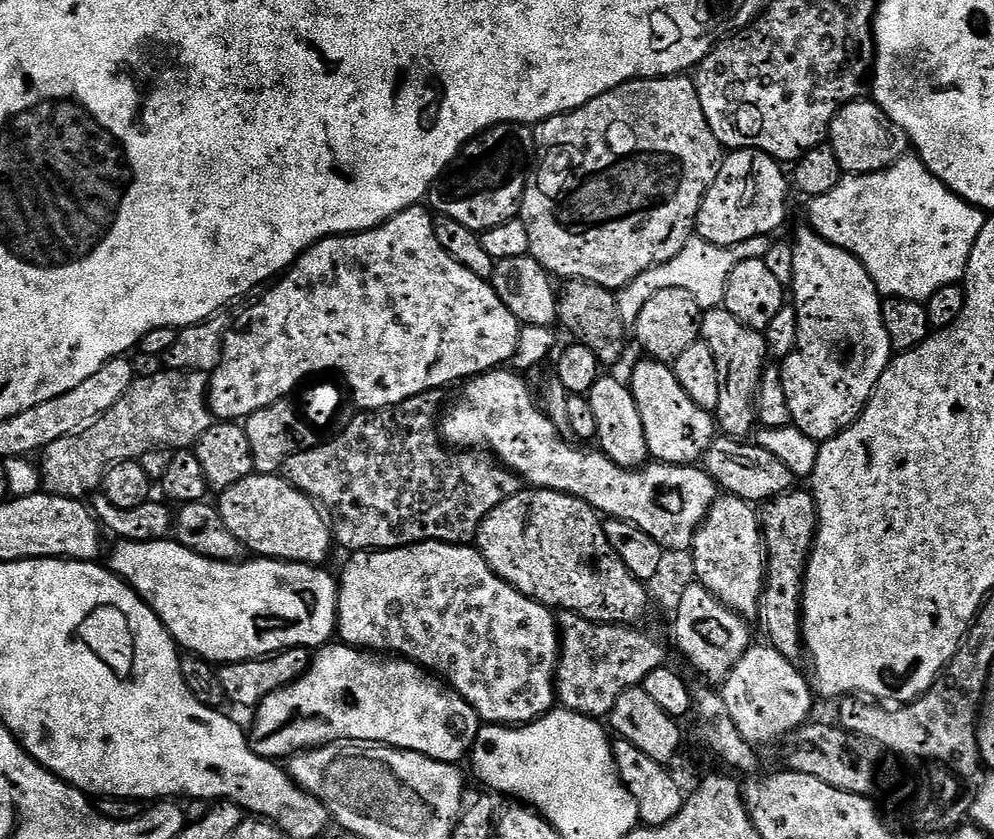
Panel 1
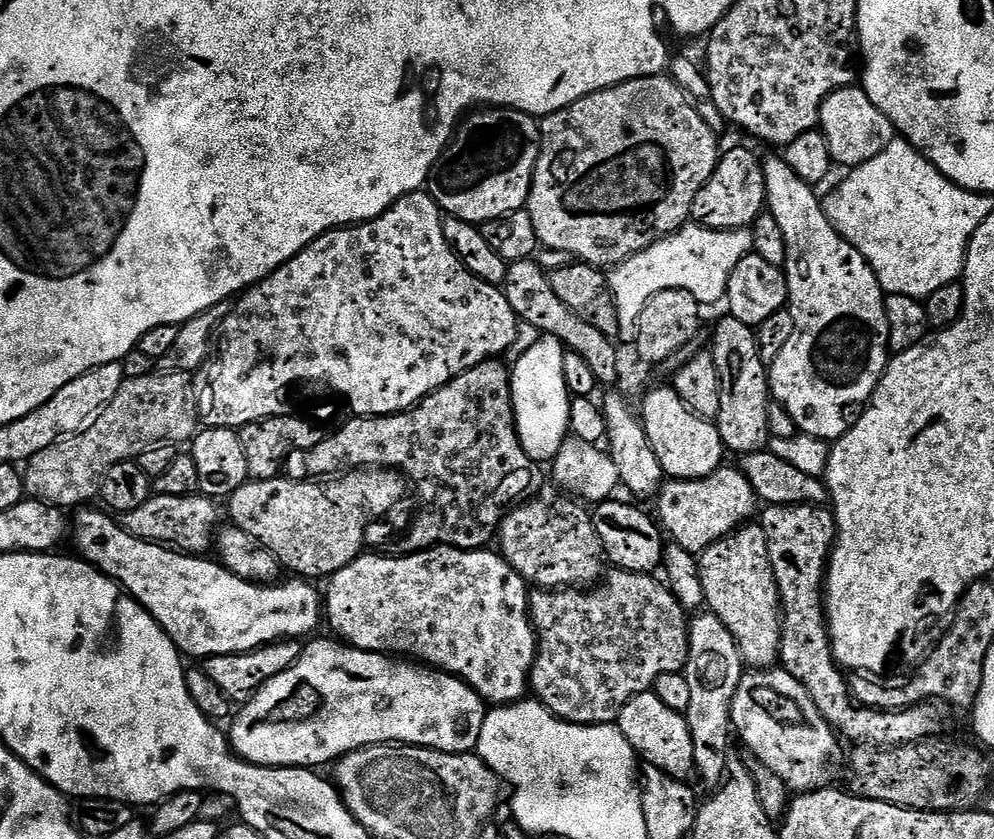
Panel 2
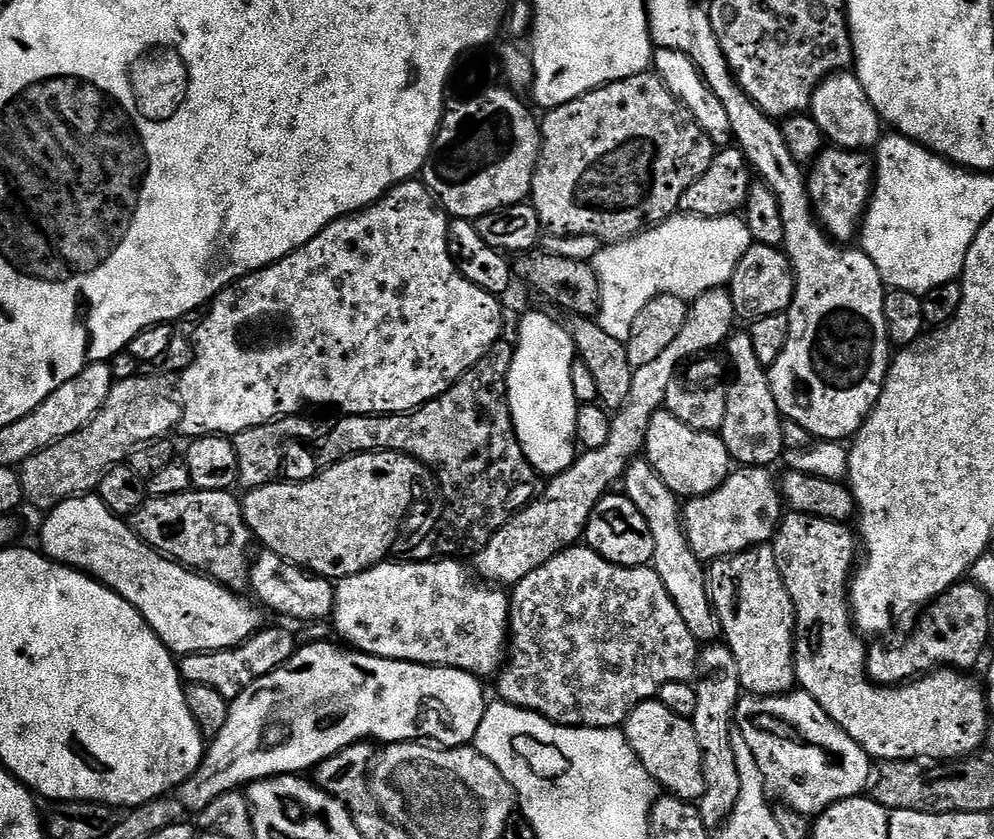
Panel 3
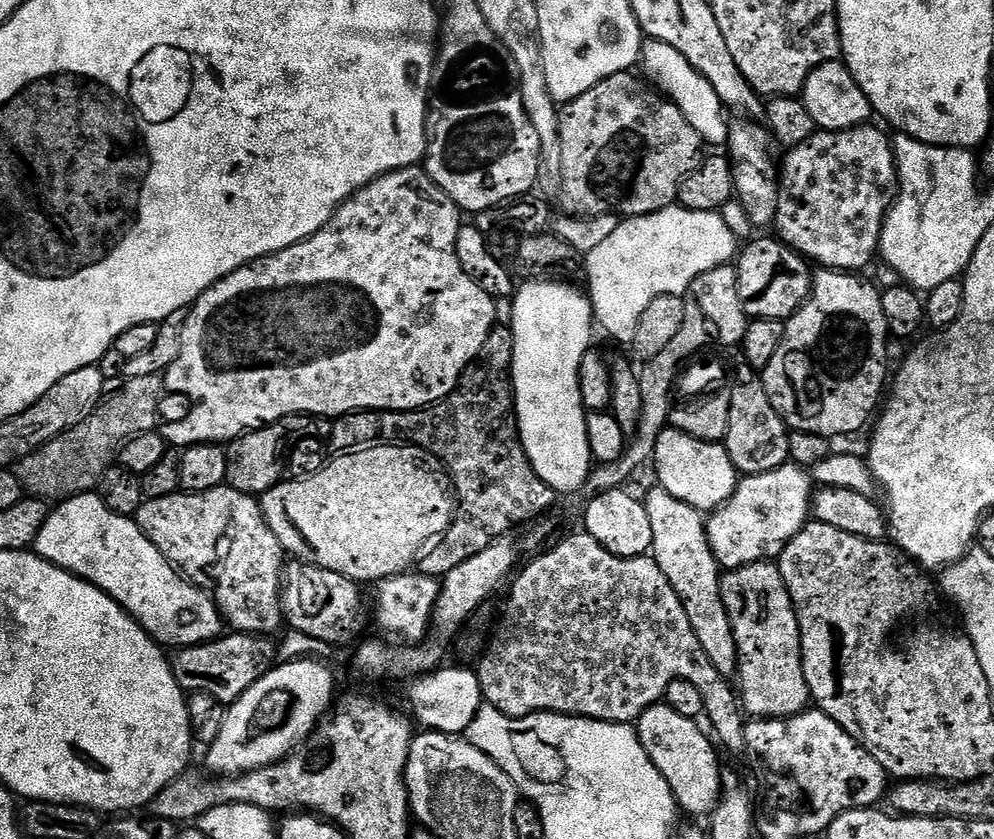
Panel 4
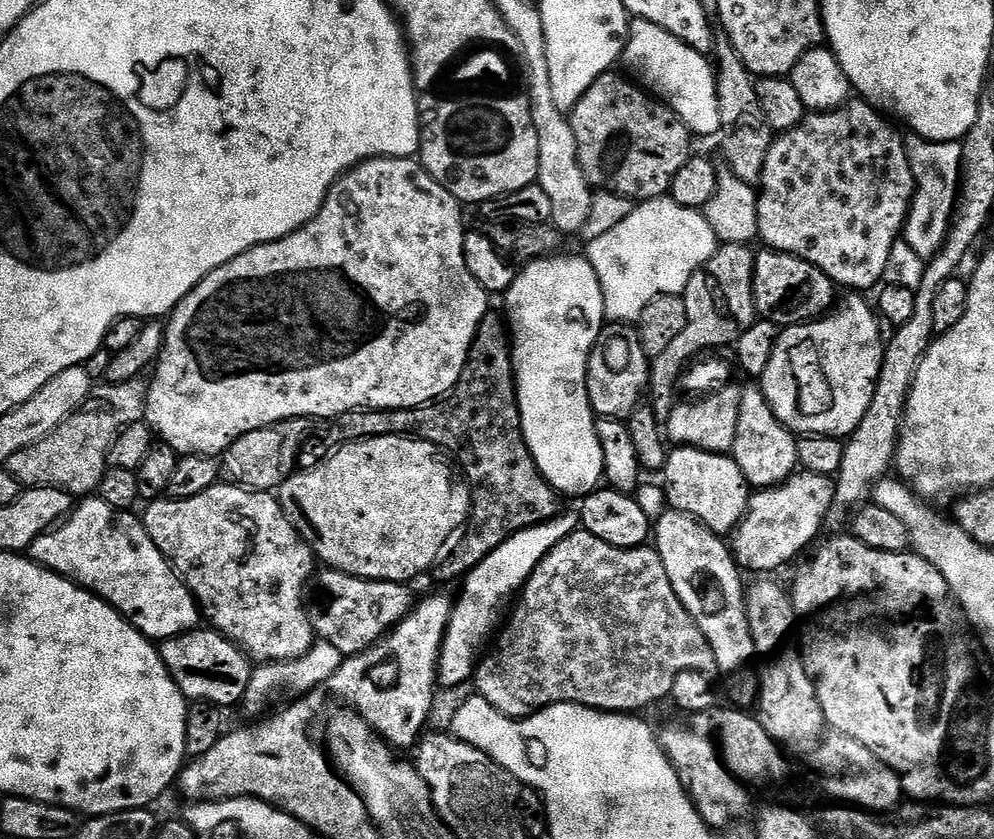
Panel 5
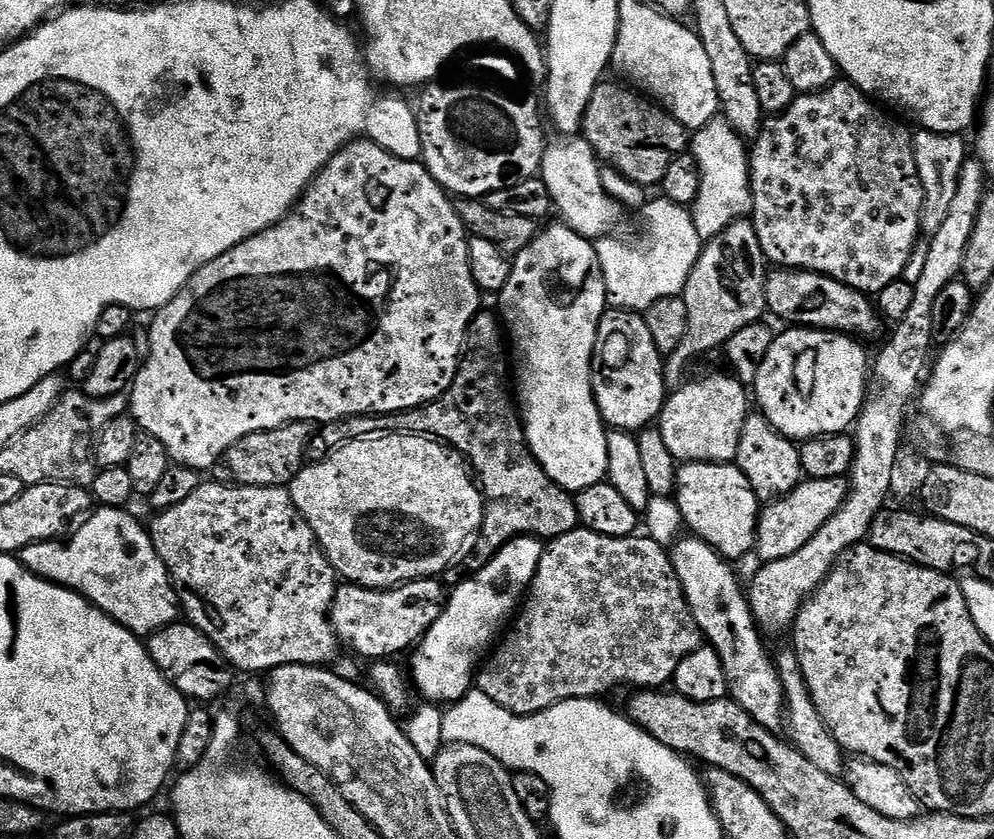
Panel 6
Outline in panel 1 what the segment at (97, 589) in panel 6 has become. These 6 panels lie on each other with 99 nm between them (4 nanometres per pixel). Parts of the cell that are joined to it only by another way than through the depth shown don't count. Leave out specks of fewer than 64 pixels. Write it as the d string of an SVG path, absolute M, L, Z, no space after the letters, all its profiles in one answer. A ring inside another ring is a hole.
M175 538L151 540L150 542L120 540L117 545L117 548L112 552L111 571L127 582L152 607L154 614L158 614L158 618L166 626L166 630L172 635L172 639L185 653L200 656L202 659L210 660L213 664L219 666L242 662L243 660L267 658L273 656L275 652L285 652L287 648L319 650L337 635L336 598L338 595L338 580L335 575L331 576L327 572L327 567L315 564L295 564L289 560L269 560L267 558L245 558L234 564L224 564L220 560L202 558L202 554L194 554L194 550L186 550L186 546L179 544Z

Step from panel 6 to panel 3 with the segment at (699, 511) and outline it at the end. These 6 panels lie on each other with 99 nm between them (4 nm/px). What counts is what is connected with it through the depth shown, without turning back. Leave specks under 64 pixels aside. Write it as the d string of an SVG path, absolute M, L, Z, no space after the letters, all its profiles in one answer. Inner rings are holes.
M666 410L654 414L650 430L646 430L643 455L654 470L658 470L658 478L662 478L678 498L710 494L722 486L730 471L728 451L717 433L694 430L686 426L686 422L678 422L678 418Z

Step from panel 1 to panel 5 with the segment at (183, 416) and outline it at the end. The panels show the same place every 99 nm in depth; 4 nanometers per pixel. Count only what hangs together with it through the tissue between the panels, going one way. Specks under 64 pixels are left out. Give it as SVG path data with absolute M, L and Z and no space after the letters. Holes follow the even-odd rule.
M137 378L121 384L100 386L104 388L97 387L94 396L95 399L100 399L100 408L89 407L87 410L75 412L70 418L66 418L66 422L62 422L50 434L46 434L46 438L34 442L34 446L26 446L26 450L18 450L18 454L14 454L14 458L8 460L6 471L24 488L61 488L74 498L84 498L95 493L99 489L104 473L110 467L108 455L120 431L126 426L139 424L144 420L148 385L147 379Z

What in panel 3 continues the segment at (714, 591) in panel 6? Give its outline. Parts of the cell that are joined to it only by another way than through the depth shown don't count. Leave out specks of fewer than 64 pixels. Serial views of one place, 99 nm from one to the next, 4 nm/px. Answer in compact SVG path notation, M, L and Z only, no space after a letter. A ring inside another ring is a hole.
M637 458L624 472L622 481L623 495L628 497L638 510L642 510L642 518L650 526L650 534L654 534L654 558L651 567L656 569L658 578L662 578L662 586L674 598L674 606L678 606L678 614L686 618L686 626L690 626L690 634L698 642L716 642L721 639L720 619L712 606L712 597L708 595L708 581L705 565L692 552L688 544L688 536L682 527L682 504L678 497L658 478L658 470L647 458Z

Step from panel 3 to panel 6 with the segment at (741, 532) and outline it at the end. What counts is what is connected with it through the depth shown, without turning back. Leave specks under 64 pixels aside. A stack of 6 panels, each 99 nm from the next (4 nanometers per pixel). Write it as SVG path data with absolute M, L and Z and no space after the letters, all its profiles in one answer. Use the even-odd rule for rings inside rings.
M844 478L805 479L790 494L771 501L756 521L755 555L760 555L759 559L767 562L790 558L790 554L802 550L802 546L806 546L806 542L810 542L810 538L814 538L814 534L818 534L818 530L822 530L822 526L840 512L848 496L848 486L849 481Z

